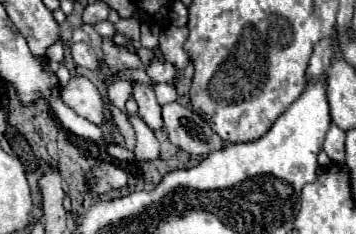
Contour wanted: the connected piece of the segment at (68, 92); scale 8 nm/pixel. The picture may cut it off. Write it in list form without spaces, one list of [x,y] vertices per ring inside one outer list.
[[[74,75],[70,77],[66,87],[58,87],[58,97],[64,101],[66,107],[74,109],[80,117],[84,117],[86,121],[94,123],[94,125],[102,125],[106,119],[106,107],[104,107],[104,99],[98,91],[98,87],[82,77],[82,75]]]

